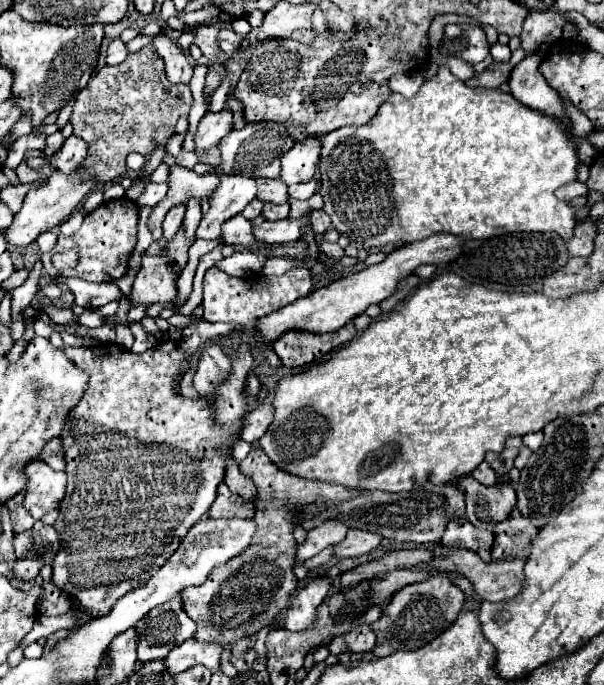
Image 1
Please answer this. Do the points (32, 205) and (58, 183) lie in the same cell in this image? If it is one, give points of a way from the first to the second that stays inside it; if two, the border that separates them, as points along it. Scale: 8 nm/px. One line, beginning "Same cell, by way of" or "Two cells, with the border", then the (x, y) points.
Same cell, by way of (47, 194)

